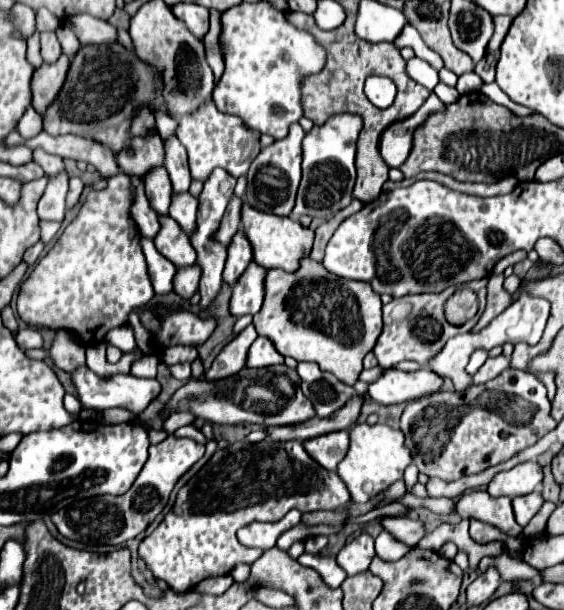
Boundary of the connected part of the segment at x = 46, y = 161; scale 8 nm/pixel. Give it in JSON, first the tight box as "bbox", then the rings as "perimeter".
{"bbox":[33,148,65,176],"perimeter":[[[35,148],[35,150],[33,150],[33,162],[37,162],[37,164],[45,170],[47,176],[53,176],[53,174],[65,170],[63,160],[61,160],[59,156],[51,156],[51,154],[47,154],[43,148]]]}

